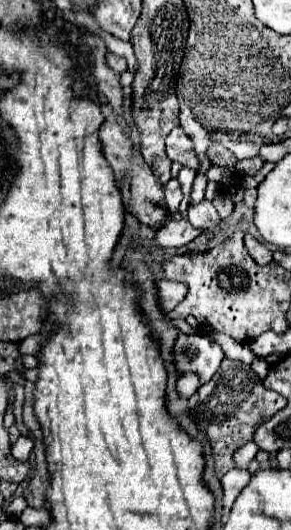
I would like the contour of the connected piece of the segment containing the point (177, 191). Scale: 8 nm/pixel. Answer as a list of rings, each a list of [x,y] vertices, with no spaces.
[[[170,179],[170,181],[164,185],[164,193],[166,193],[166,203],[168,203],[168,209],[170,209],[172,217],[178,219],[178,217],[180,217],[178,205],[180,205],[180,201],[182,201],[182,189],[180,189],[178,179]]]

